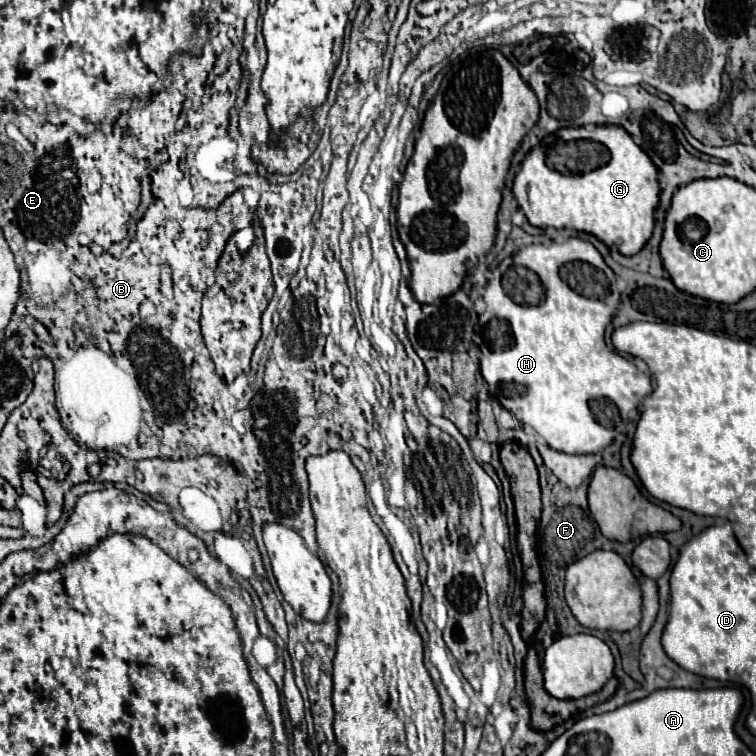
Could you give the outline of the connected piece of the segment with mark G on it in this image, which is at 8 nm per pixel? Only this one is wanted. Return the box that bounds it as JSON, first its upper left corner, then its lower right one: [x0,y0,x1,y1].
[512,125,658,255]

